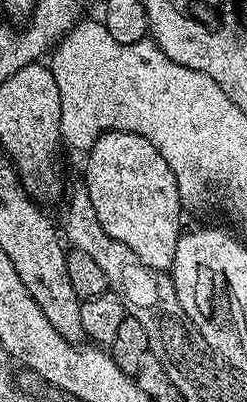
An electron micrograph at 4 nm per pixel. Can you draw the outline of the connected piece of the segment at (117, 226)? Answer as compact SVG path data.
M108 130L91 145L86 158L85 189L101 228L113 240L133 248L149 268L170 271L181 233L179 217L185 213L173 168L165 164L161 152L145 136L128 130Z

